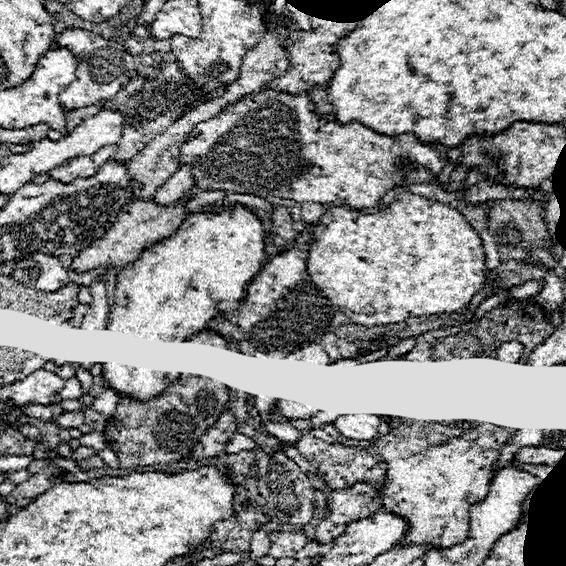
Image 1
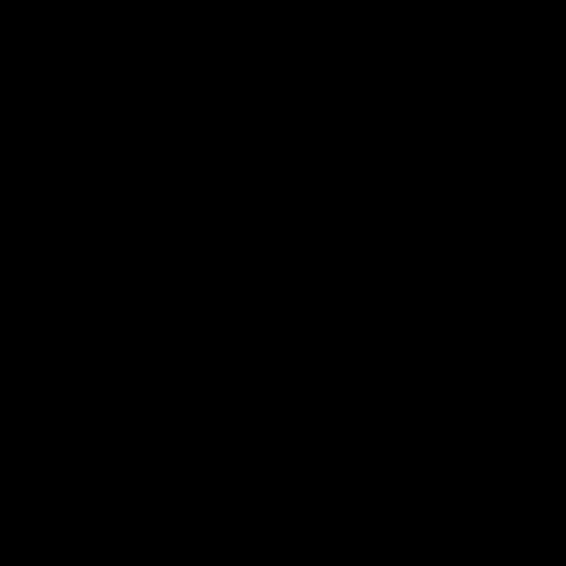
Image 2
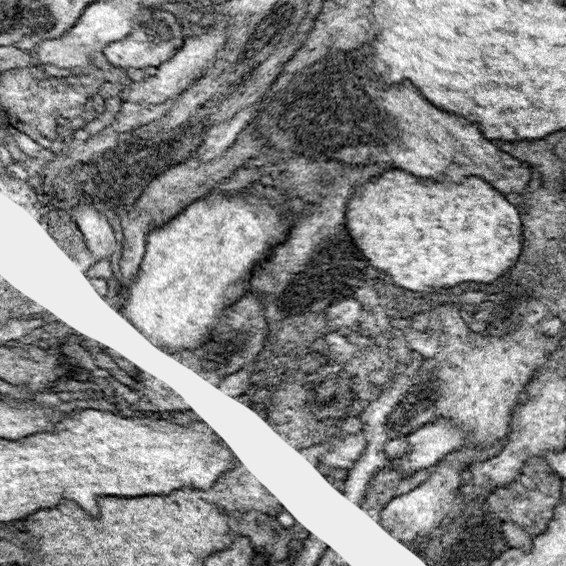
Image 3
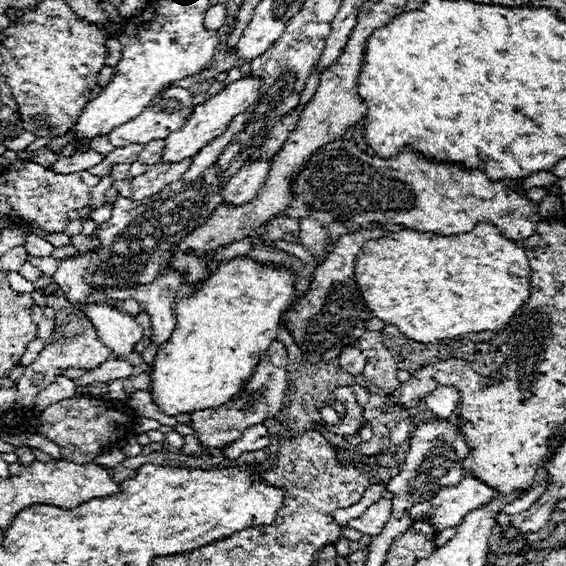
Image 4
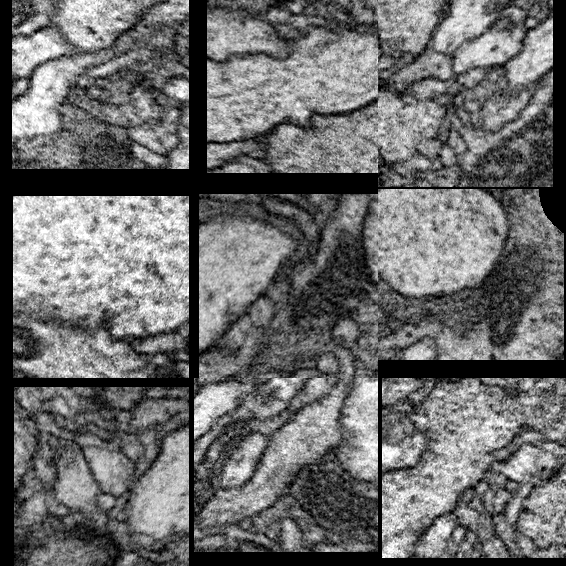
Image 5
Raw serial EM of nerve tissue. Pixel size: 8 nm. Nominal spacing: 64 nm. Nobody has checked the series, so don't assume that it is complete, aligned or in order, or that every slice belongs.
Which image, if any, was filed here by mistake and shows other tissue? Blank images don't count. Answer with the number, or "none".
none

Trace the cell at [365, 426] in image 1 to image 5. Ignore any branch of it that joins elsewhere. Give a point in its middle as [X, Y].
[424, 355]

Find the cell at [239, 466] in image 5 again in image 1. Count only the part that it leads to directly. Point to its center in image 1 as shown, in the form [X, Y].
[169, 194]

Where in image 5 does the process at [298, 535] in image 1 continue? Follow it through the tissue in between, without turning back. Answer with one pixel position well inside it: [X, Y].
[529, 461]

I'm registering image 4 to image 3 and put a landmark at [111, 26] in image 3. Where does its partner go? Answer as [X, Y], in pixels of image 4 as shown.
[115, 114]

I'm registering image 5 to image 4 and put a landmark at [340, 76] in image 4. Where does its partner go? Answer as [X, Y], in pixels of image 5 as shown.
[326, 405]

